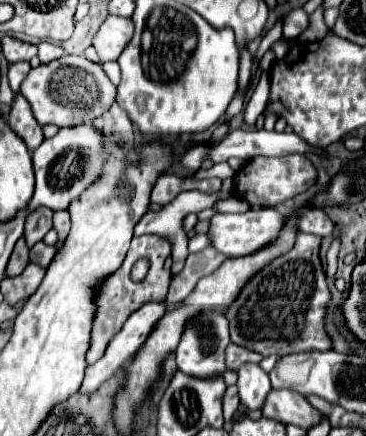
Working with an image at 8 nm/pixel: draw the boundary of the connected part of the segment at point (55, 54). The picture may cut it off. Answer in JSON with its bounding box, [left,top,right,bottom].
[39,42,65,62]

